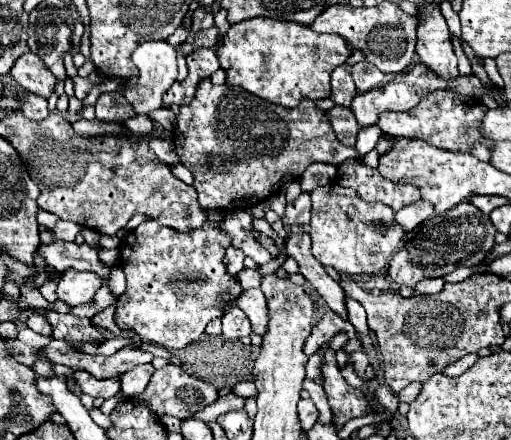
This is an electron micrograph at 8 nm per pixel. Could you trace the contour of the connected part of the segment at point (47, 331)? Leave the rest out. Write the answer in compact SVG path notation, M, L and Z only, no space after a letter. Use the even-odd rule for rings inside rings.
M34 313L34 315L28 317L28 327L30 327L32 331L40 333L40 335L48 335L48 337L52 335L50 323L44 319L44 315L38 315L38 313Z

